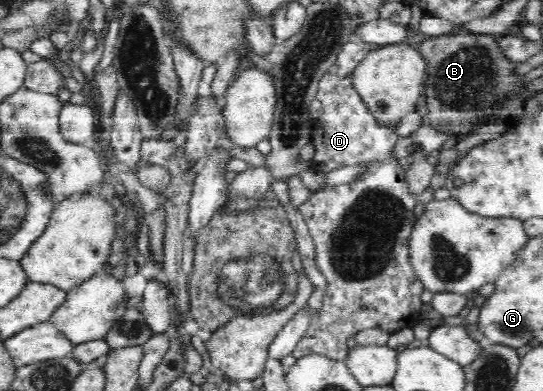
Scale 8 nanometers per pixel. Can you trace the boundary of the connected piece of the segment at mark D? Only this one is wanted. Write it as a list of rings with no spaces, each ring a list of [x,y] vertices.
[[[361,39],[347,42],[341,48],[335,65],[319,82],[317,90],[316,99],[322,103],[323,111],[313,119],[312,145],[315,147],[315,154],[311,164],[323,173],[357,164],[368,164],[369,170],[361,174],[361,180],[353,179],[353,184],[347,183],[344,188],[325,187],[325,192],[317,191],[317,196],[313,192],[310,198],[298,207],[314,242],[315,264],[321,274],[325,275],[327,282],[321,309],[310,320],[292,353],[297,359],[321,354],[331,360],[344,360],[350,350],[347,347],[347,339],[360,330],[379,327],[393,333],[401,328],[413,328],[424,318],[421,313],[421,306],[424,304],[421,294],[426,288],[416,275],[409,256],[410,236],[417,222],[414,208],[419,198],[411,194],[405,181],[406,171],[401,169],[399,161],[393,157],[392,149],[400,137],[392,128],[382,127],[374,119],[357,91],[353,89],[353,72],[373,48],[375,46]]]

